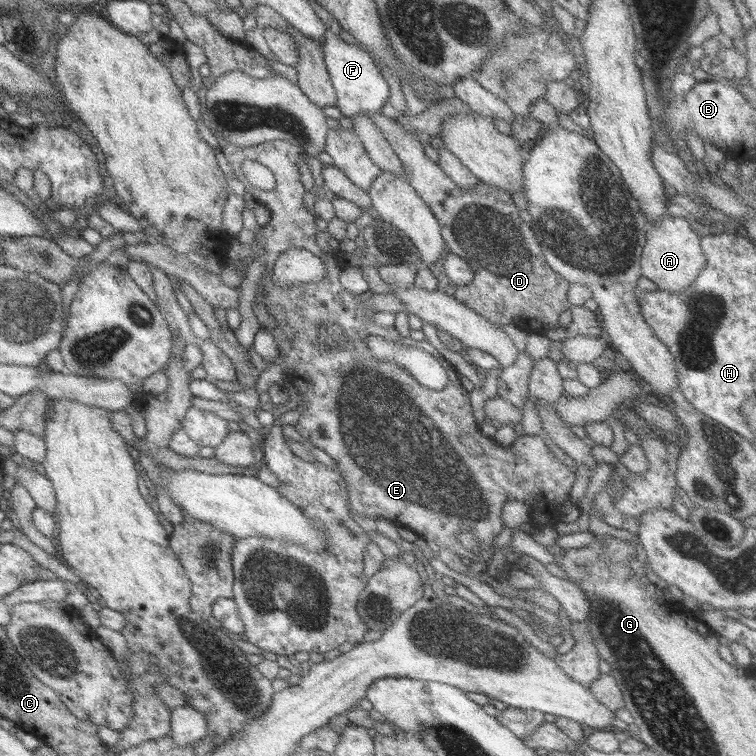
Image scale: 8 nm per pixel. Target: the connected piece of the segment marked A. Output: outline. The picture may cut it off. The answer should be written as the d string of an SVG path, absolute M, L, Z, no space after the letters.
M662 216L659 220L649 222L645 231L644 246L641 250L640 275L651 280L658 290L679 292L694 283L699 271L706 265L706 258L699 248L700 238L690 227L690 221L677 216Z

